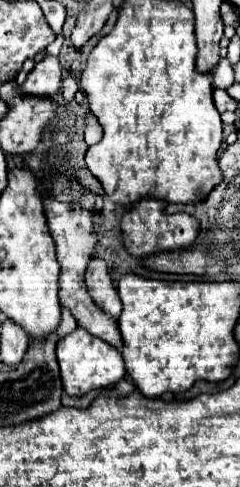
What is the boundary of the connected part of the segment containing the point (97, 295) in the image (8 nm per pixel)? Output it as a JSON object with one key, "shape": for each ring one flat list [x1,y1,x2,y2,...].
{"shape":[[92,257,86,269,86,287,96,305,100,305,106,313,112,317,118,317,122,311,122,303,118,297,118,291,112,285,112,279,108,275,106,261,100,257]]}

